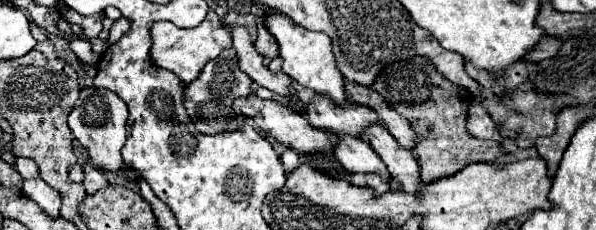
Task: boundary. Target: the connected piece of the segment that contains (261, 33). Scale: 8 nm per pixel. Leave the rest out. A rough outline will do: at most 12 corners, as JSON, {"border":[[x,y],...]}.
{"border":[[264,16],[256,18],[258,38],[254,42],[262,56],[276,58],[278,44],[264,24]]}

